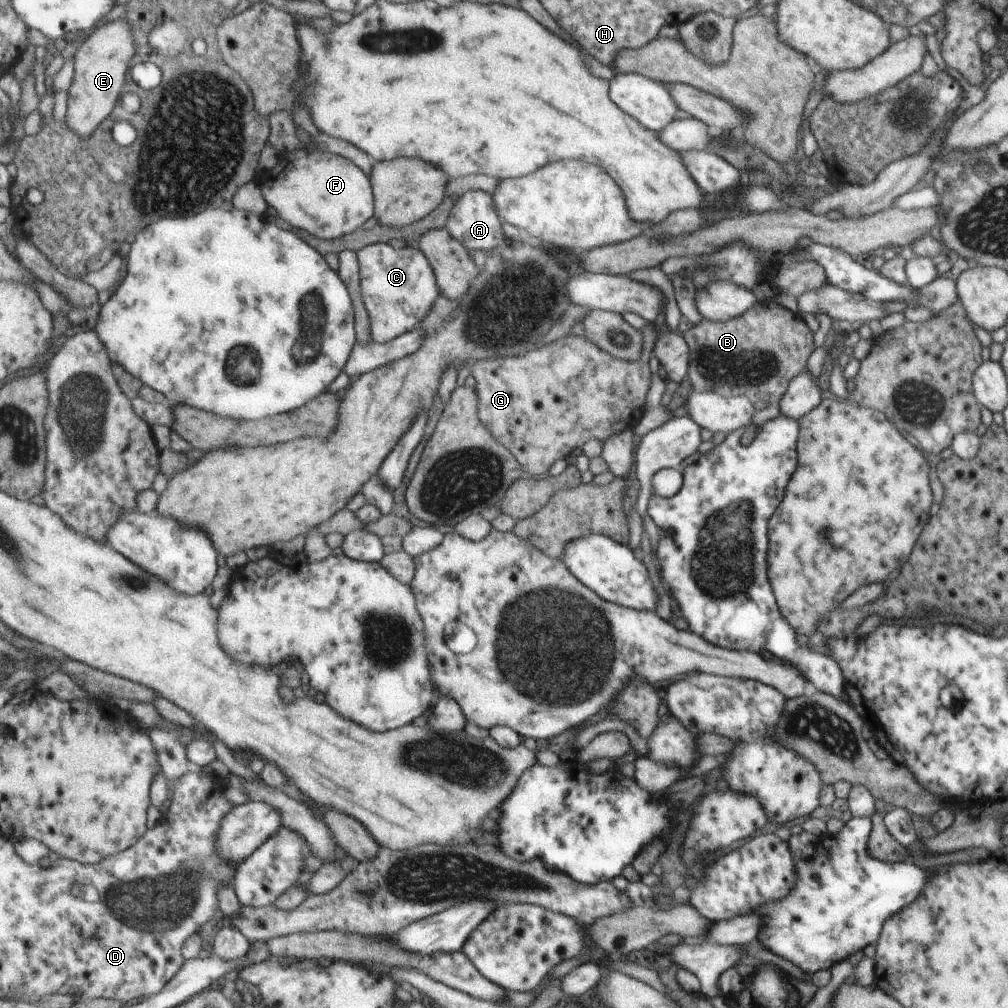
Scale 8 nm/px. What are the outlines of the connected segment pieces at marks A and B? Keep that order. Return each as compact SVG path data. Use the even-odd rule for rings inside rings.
M471 189L457 198L449 211L444 228L459 244L463 245L463 248L476 254L479 251L489 252L501 243L503 235L500 222L491 195L481 190Z
M772 299L756 303L745 314L727 322L701 319L680 335L688 348L686 380L693 392L716 392L723 398L743 395L749 400L763 400L772 404L783 398L789 390L790 380L795 380L807 368L810 356L814 354L815 348L819 348L819 344L815 344L815 332L811 332L807 321L799 316L799 311L791 312Z

